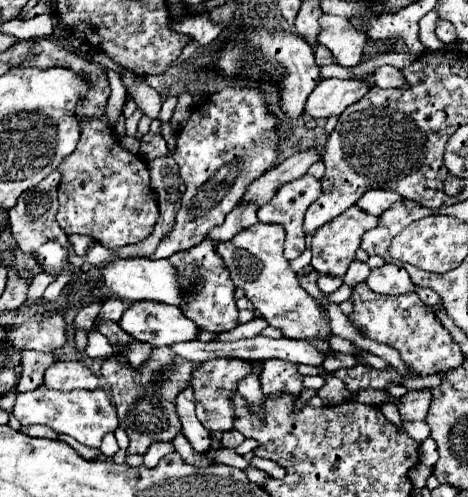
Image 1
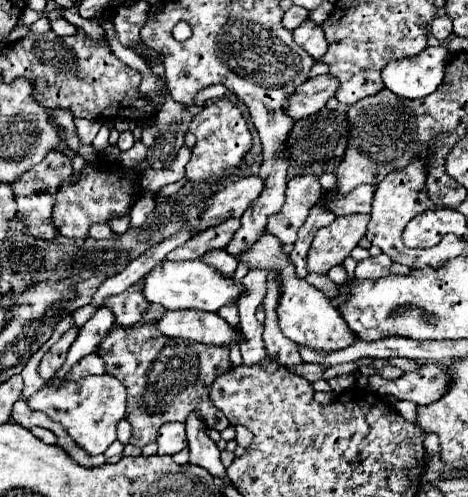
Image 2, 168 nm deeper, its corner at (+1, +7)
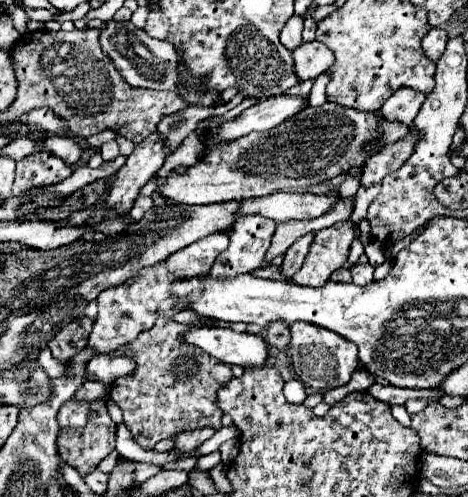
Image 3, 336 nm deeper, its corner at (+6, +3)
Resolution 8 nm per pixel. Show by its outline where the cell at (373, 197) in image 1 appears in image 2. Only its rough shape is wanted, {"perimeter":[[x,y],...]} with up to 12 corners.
{"perimeter":[[359,185],[341,195],[329,191],[321,207],[335,215],[371,213],[375,187]]}

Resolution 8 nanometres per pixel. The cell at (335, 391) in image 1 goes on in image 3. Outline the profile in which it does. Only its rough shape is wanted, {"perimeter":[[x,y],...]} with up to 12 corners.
{"perimeter":[[301,381],[284,384],[288,401],[304,401],[306,389]]}

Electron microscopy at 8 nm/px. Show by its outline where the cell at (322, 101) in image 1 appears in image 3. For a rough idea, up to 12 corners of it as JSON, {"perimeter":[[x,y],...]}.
{"perimeter":[[294,95],[262,99],[210,133],[232,141],[274,129],[306,105]]}

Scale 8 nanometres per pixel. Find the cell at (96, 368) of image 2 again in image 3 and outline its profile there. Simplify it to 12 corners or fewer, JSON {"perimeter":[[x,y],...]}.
{"perimeter":[[96,355],[88,375],[110,385],[134,371],[128,357]]}

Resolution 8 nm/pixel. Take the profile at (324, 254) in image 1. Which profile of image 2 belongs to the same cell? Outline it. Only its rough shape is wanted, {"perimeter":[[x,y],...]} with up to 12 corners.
{"perimeter":[[343,215],[311,243],[307,271],[325,275],[365,237],[369,215]]}

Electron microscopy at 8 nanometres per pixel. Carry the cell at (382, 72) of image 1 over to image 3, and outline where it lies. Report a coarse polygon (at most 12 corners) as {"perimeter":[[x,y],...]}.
{"perimeter":[[396,89],[380,113],[412,125],[426,95]]}

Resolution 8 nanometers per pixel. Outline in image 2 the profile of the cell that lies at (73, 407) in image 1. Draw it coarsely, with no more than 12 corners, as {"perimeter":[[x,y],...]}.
{"perimeter":[[111,375],[45,385],[29,405],[91,455],[117,439],[127,393]]}

